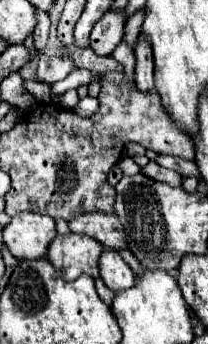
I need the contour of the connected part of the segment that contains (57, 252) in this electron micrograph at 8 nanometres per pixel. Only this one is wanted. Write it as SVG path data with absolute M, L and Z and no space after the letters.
M68 233L56 235L48 247L48 261L58 267L62 277L76 279L82 273L90 277L98 277L98 257L102 253L102 245L88 235Z

